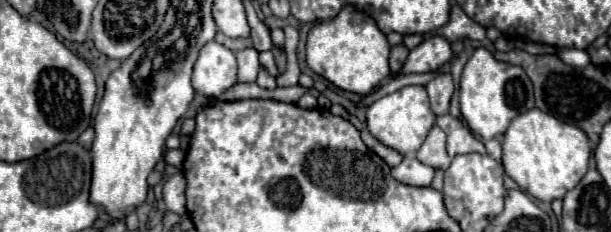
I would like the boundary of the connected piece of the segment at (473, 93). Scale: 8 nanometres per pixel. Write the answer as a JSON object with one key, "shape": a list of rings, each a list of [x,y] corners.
{"shape":[[[478,48],[464,66],[460,80],[460,112],[468,122],[470,130],[482,140],[500,138],[512,118],[534,108],[532,82],[520,66],[498,62],[486,48]]]}

